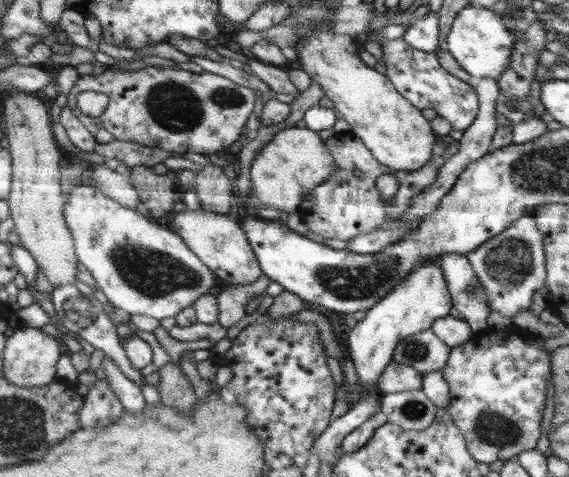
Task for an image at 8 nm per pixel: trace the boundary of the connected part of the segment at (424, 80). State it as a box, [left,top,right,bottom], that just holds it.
[376,27,479,131]

